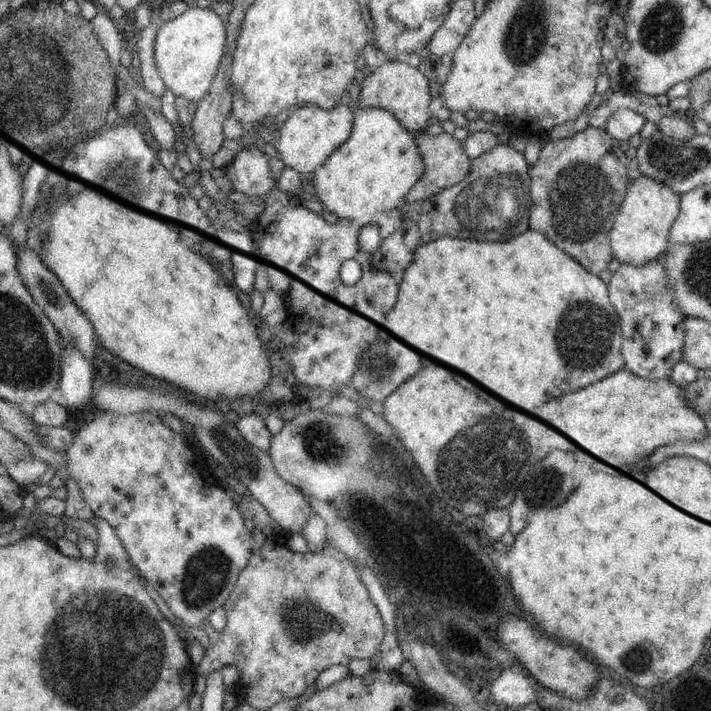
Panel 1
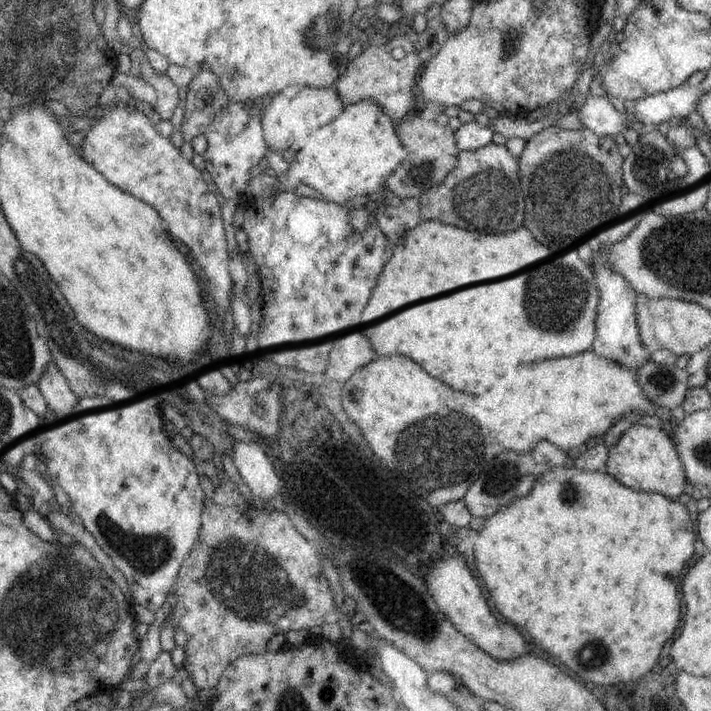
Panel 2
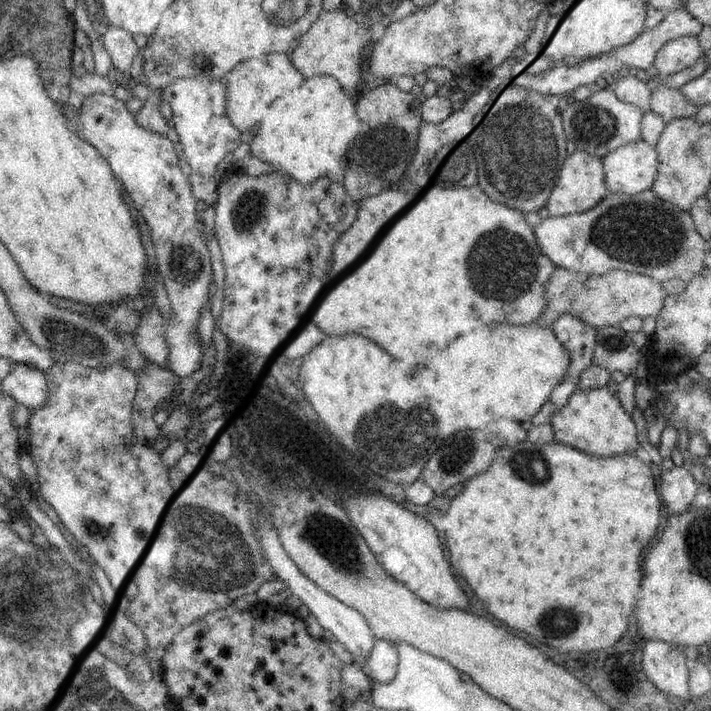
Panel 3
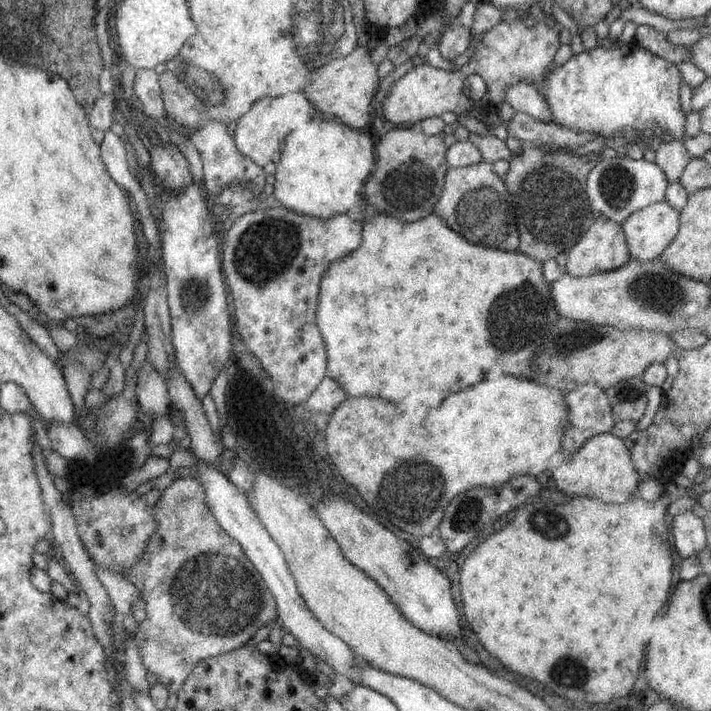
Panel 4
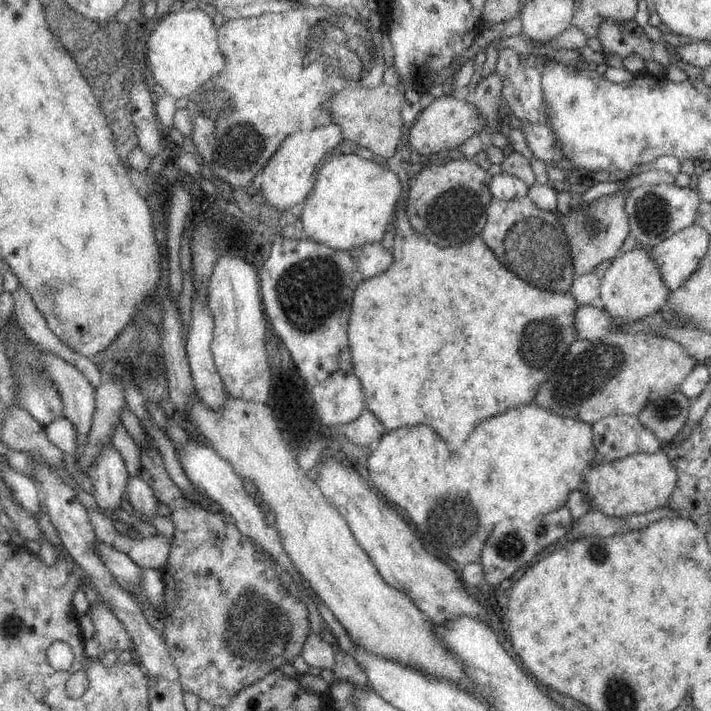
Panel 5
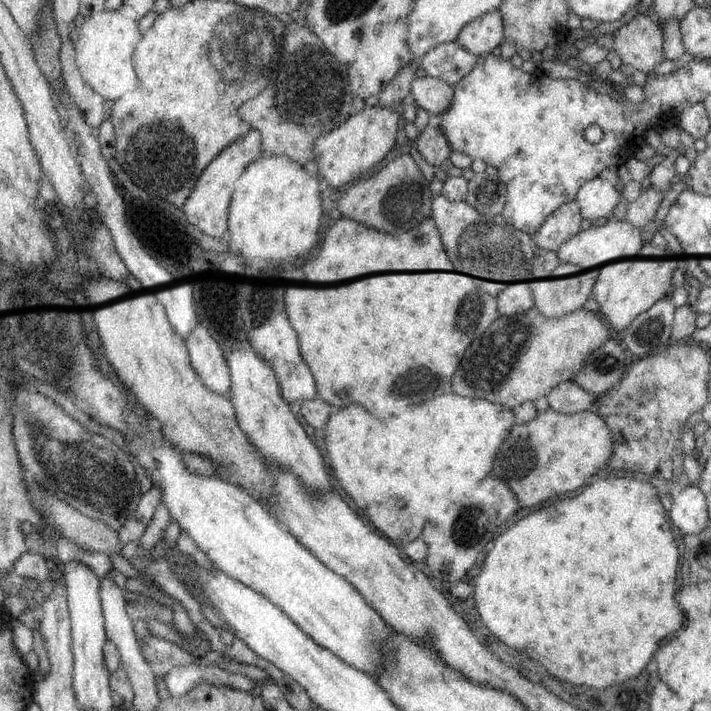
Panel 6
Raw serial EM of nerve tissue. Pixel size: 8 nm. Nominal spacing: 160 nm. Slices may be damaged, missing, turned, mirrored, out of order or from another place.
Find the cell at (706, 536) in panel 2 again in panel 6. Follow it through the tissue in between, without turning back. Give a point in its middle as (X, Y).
(689, 513)

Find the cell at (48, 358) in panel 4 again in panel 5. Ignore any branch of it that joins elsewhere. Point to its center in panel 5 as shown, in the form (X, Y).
(109, 473)

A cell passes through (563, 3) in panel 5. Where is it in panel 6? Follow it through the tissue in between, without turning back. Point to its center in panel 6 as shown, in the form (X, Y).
(480, 36)

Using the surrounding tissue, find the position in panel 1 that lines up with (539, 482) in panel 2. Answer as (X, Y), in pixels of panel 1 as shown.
(575, 492)

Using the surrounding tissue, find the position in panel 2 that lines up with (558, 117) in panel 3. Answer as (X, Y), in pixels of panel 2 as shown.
(607, 167)

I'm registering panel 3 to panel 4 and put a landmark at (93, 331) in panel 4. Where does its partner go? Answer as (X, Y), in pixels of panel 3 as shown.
(80, 303)

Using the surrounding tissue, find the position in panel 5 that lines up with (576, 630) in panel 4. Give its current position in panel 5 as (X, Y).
(624, 655)

